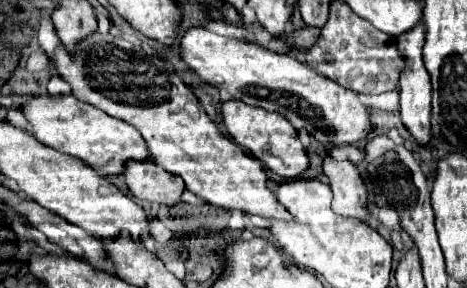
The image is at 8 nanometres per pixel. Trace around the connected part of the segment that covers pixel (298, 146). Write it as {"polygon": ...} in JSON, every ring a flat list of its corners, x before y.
{"polygon":[[233,100,233,102,223,102,223,120,233,140,281,178,295,180,309,168,309,158,303,144,299,142,297,130,281,114,259,110,247,106,245,102]]}

